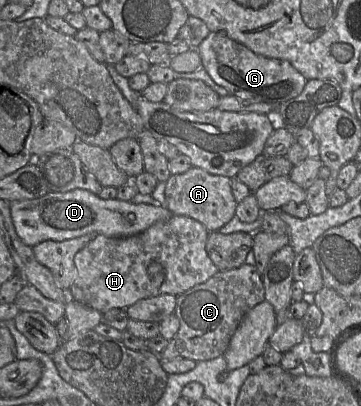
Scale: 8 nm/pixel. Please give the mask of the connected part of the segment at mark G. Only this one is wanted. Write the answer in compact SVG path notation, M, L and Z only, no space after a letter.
M211 32L197 47L202 67L211 79L238 98L278 105L297 97L307 79L288 61L254 53L223 32Z

